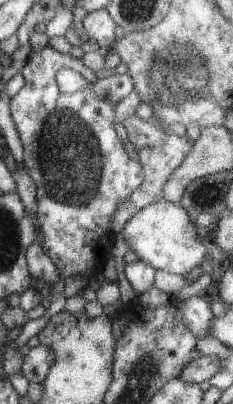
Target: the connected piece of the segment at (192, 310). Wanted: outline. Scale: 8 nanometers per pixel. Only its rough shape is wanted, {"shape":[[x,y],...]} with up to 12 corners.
{"shape":[[204,294],[178,303],[187,327],[209,335],[214,315]]}

